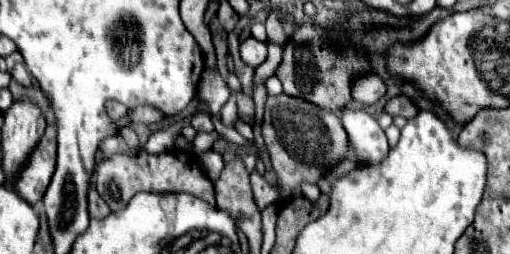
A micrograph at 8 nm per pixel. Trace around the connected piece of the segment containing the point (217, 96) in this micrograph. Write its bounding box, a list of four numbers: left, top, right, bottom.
[198,72,230,118]

